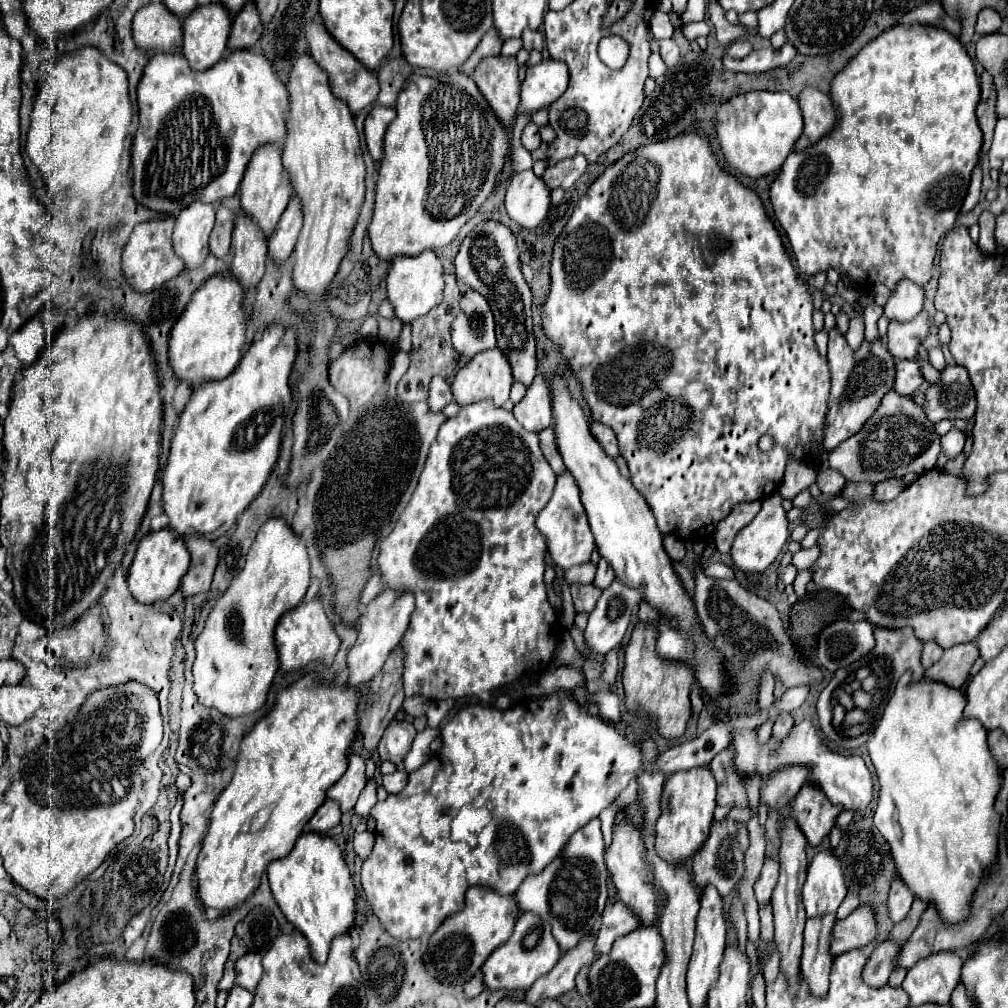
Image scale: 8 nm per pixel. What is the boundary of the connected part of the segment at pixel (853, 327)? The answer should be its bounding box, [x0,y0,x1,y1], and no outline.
[845,315,863,351]

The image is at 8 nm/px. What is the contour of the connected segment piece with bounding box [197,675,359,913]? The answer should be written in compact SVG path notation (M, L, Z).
M305 675L277 695L277 703L251 733L241 741L235 775L215 801L207 835L201 843L197 857L197 895L205 909L213 907L229 913L235 905L243 903L261 883L261 875L275 859L285 857L305 823L313 817L315 809L325 801L327 789L339 781L347 769L349 745L355 737L355 705L359 703L359 689L349 685L329 687L317 677Z

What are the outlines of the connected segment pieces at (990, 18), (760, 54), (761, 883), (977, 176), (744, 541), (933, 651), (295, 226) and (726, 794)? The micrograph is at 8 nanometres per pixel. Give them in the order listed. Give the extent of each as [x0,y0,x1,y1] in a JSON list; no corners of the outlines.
[[975,9,1001,35],[723,43,797,73],[755,859,779,907],[961,169,981,213],[731,493,789,571],[921,641,943,669],[267,199,301,265],[709,745,747,807]]

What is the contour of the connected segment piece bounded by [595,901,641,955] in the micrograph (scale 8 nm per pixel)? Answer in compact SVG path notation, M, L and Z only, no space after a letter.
M621 901L615 903L607 903L605 911L603 911L603 919L601 919L601 929L597 933L597 941L595 941L595 953L603 955L609 953L615 939L635 931L639 925L637 917L633 917L633 913L627 909L627 905L623 905Z

